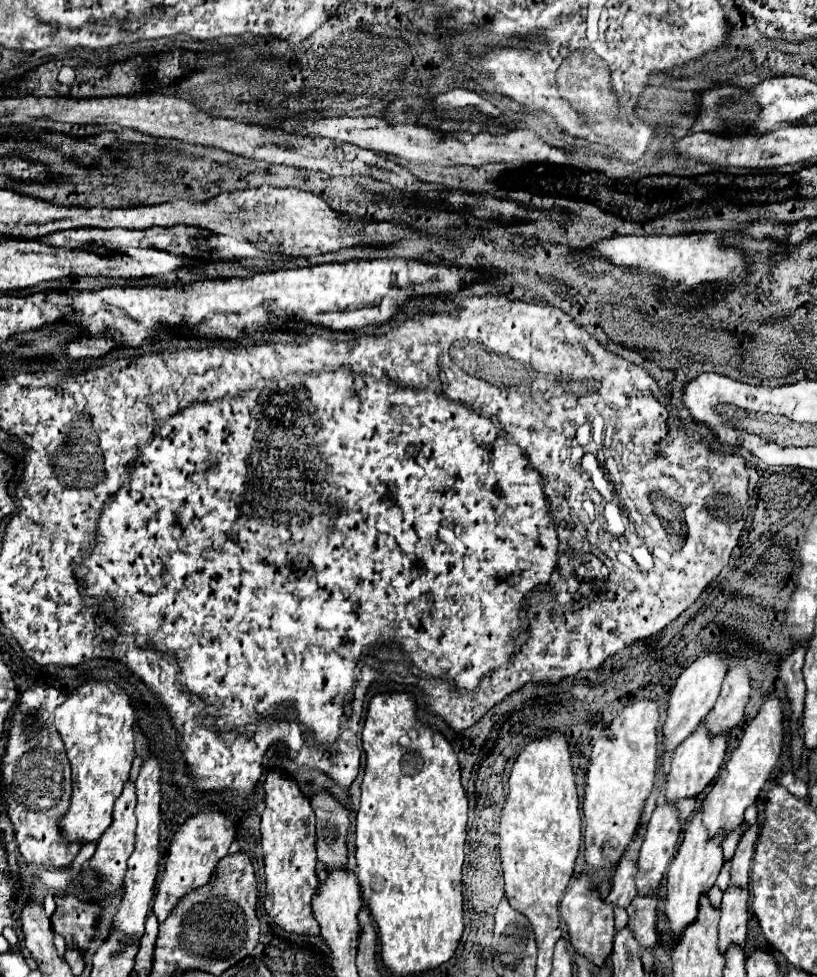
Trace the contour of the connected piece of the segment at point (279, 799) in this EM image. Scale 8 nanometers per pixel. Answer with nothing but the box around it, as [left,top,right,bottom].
[262,769,320,935]

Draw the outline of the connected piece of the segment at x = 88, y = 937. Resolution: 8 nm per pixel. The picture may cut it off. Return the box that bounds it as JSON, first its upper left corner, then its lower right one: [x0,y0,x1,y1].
[52,895,100,951]

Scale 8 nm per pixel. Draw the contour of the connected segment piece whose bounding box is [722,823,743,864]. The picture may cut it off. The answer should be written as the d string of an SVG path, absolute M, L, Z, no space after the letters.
M741 823L728 837L725 839L722 851L723 851L723 863L725 864L727 861L731 860L736 847L741 839L741 830L742 830L743 823Z

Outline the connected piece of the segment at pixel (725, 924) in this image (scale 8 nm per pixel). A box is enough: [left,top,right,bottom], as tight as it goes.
[720,887,748,953]

